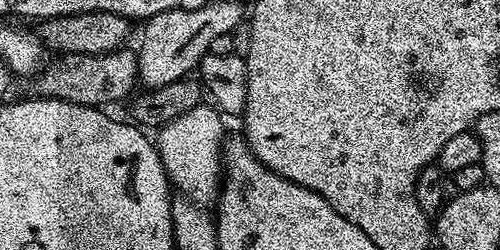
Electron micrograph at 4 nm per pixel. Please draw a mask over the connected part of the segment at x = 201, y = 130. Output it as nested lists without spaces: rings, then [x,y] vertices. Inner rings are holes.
[[[206,103],[187,110],[181,117],[159,128],[156,136],[157,151],[163,161],[171,186],[181,196],[195,204],[211,204],[218,195],[222,181],[222,150],[224,122],[219,111]],[[208,203],[208,204],[206,204]]]

